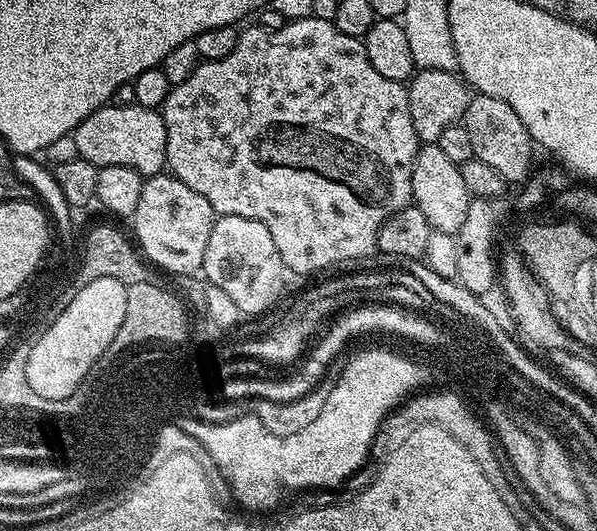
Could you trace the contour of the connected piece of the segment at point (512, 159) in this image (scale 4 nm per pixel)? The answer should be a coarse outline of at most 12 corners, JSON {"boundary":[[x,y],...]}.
{"boundary":[[475,93],[464,124],[474,156],[503,183],[531,177],[536,153],[524,120]]}

